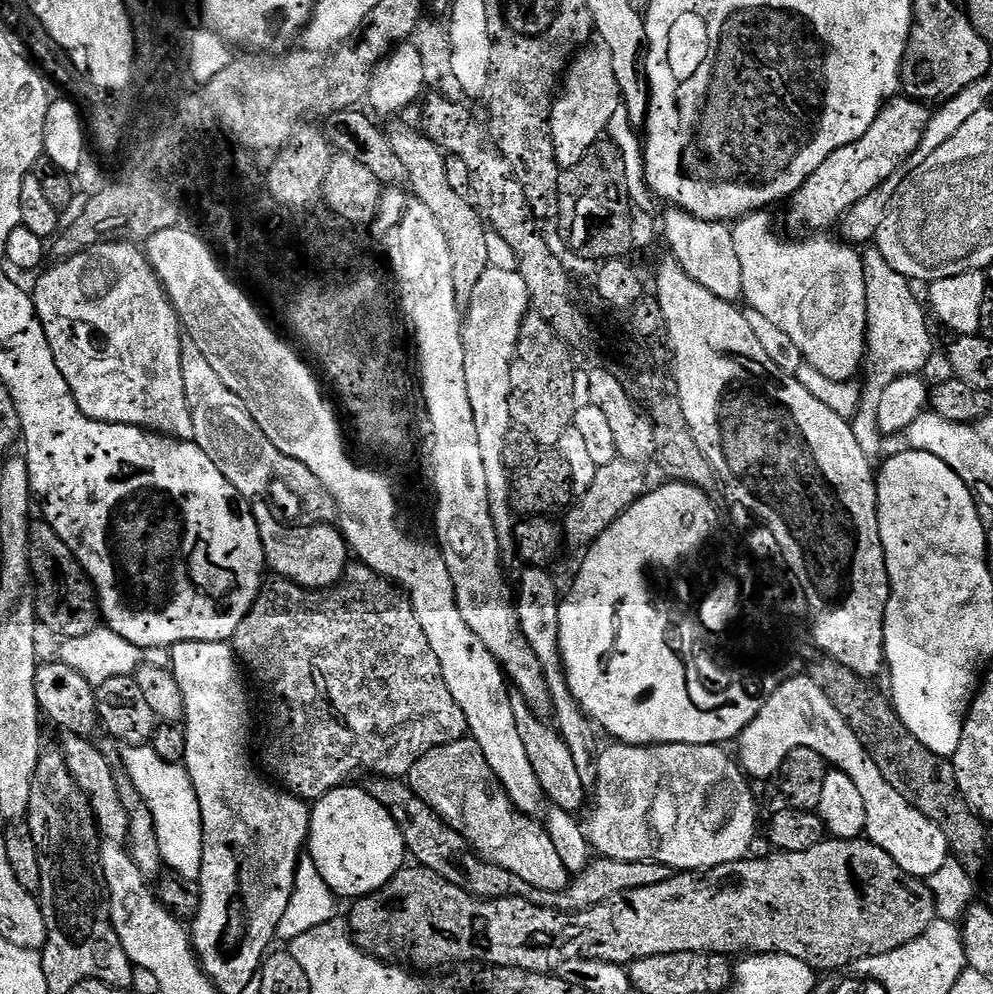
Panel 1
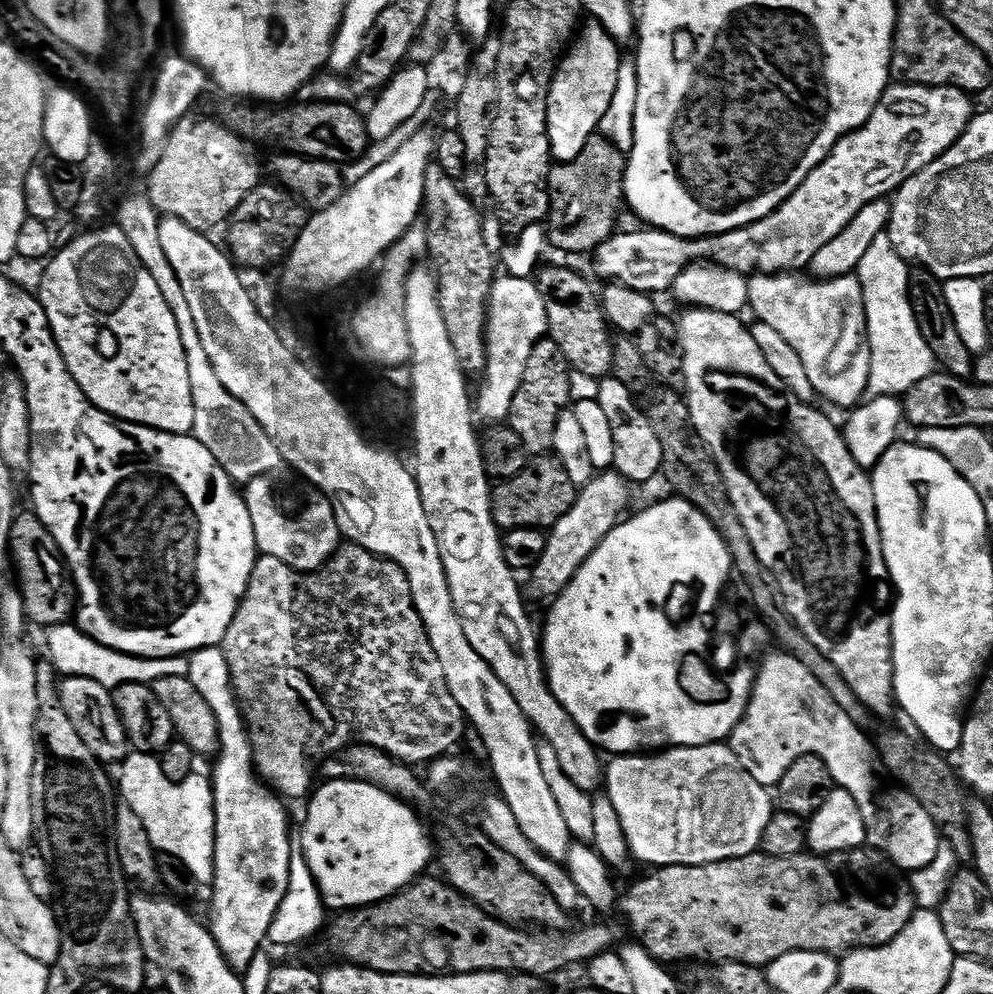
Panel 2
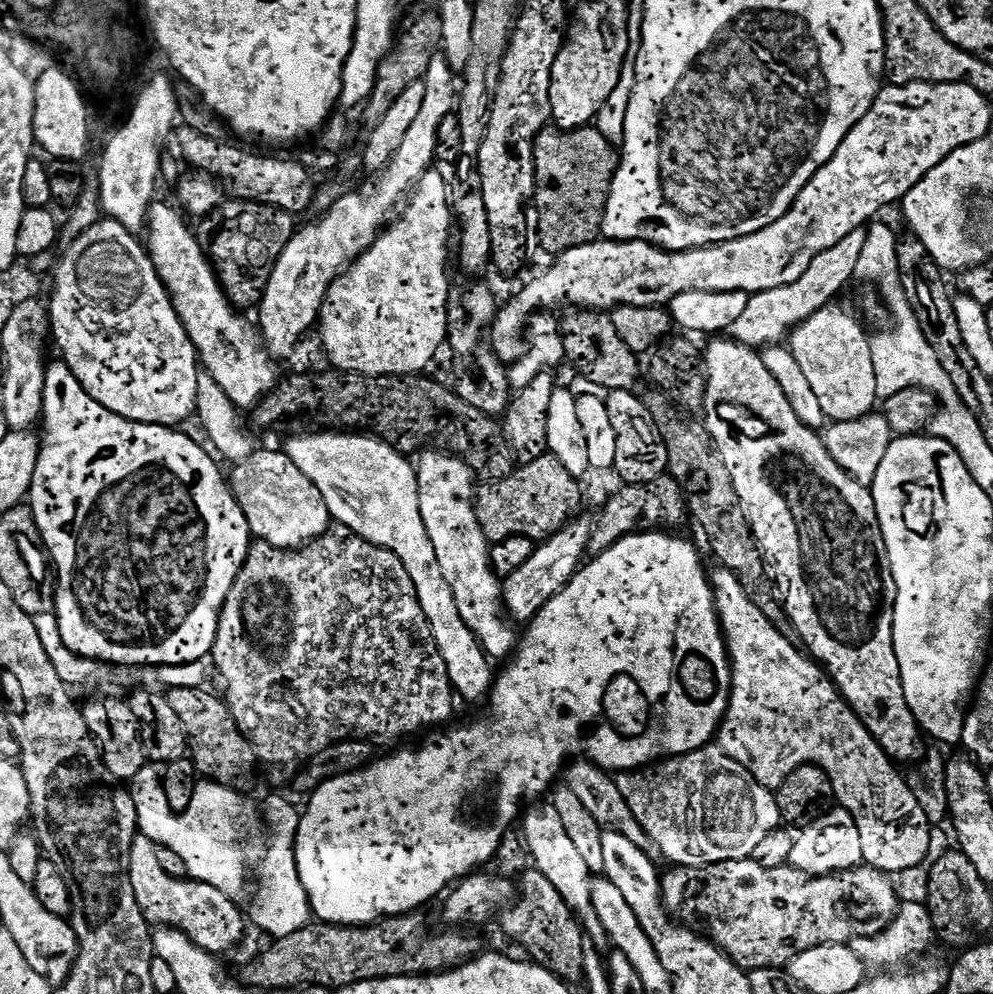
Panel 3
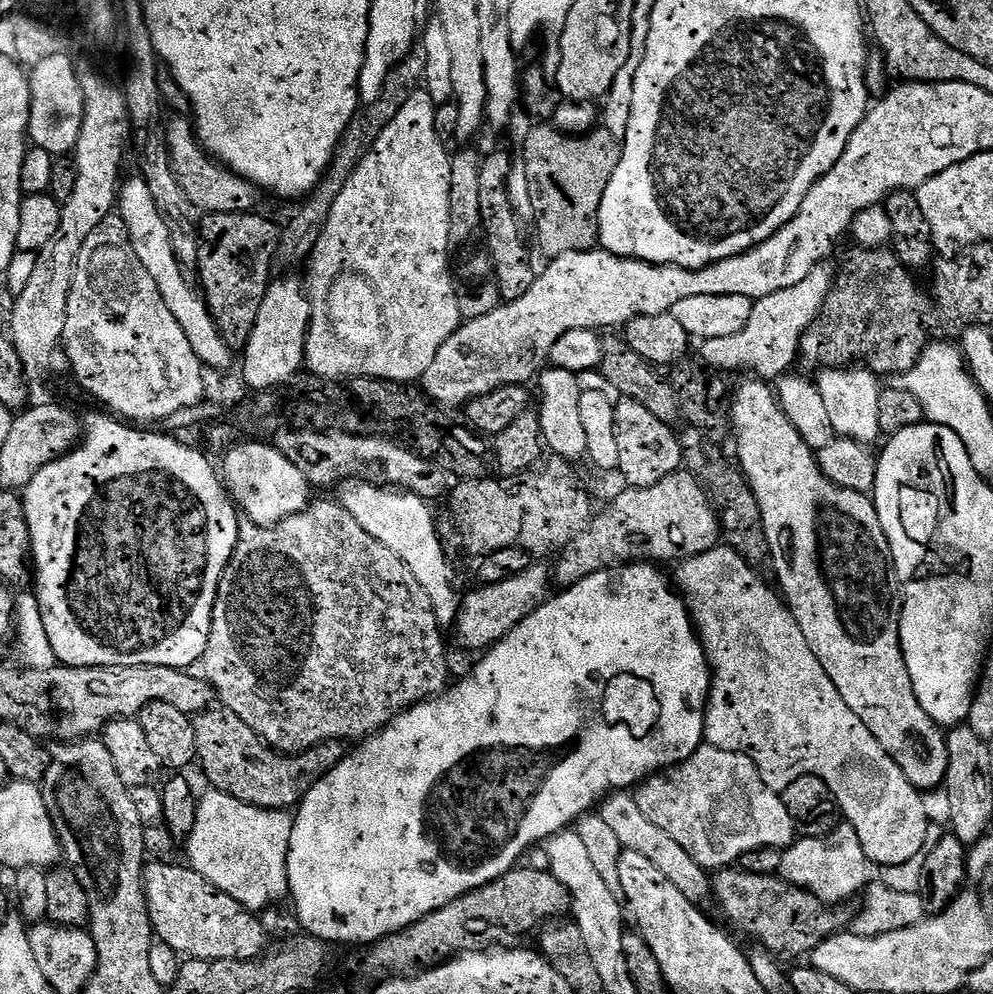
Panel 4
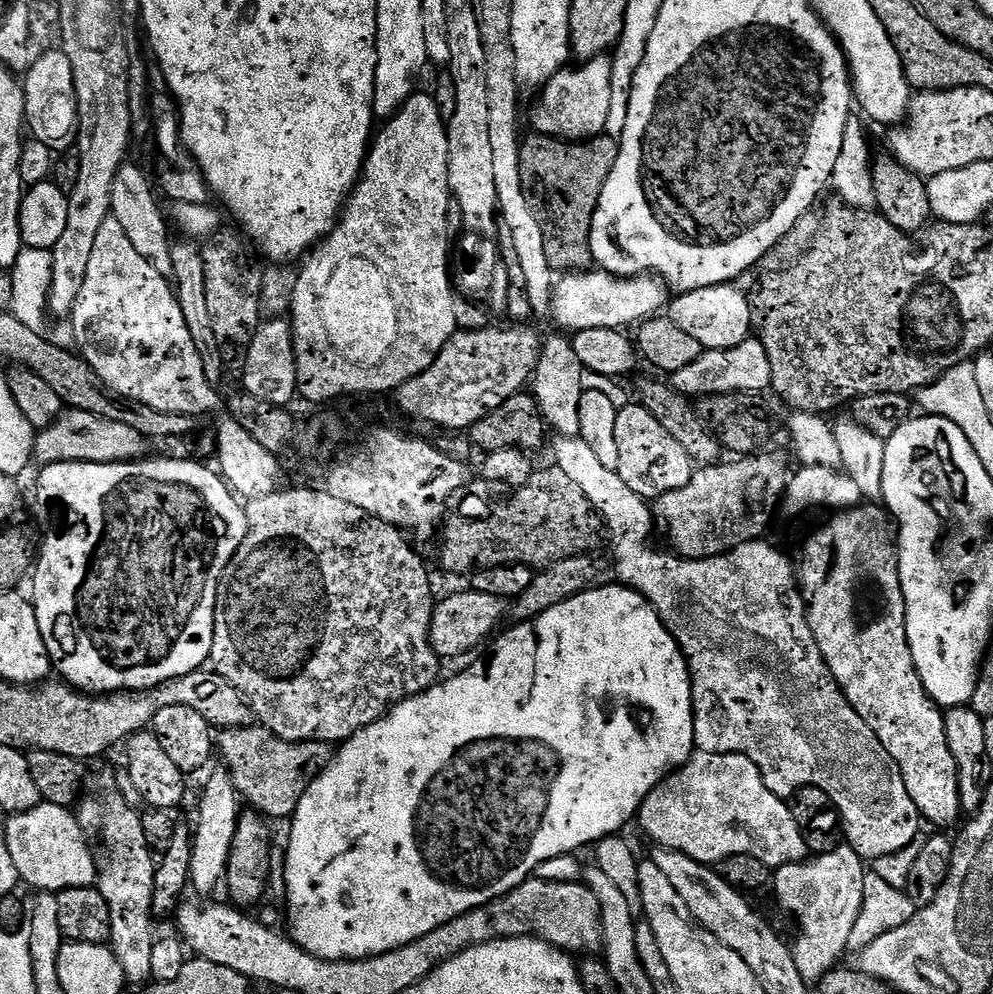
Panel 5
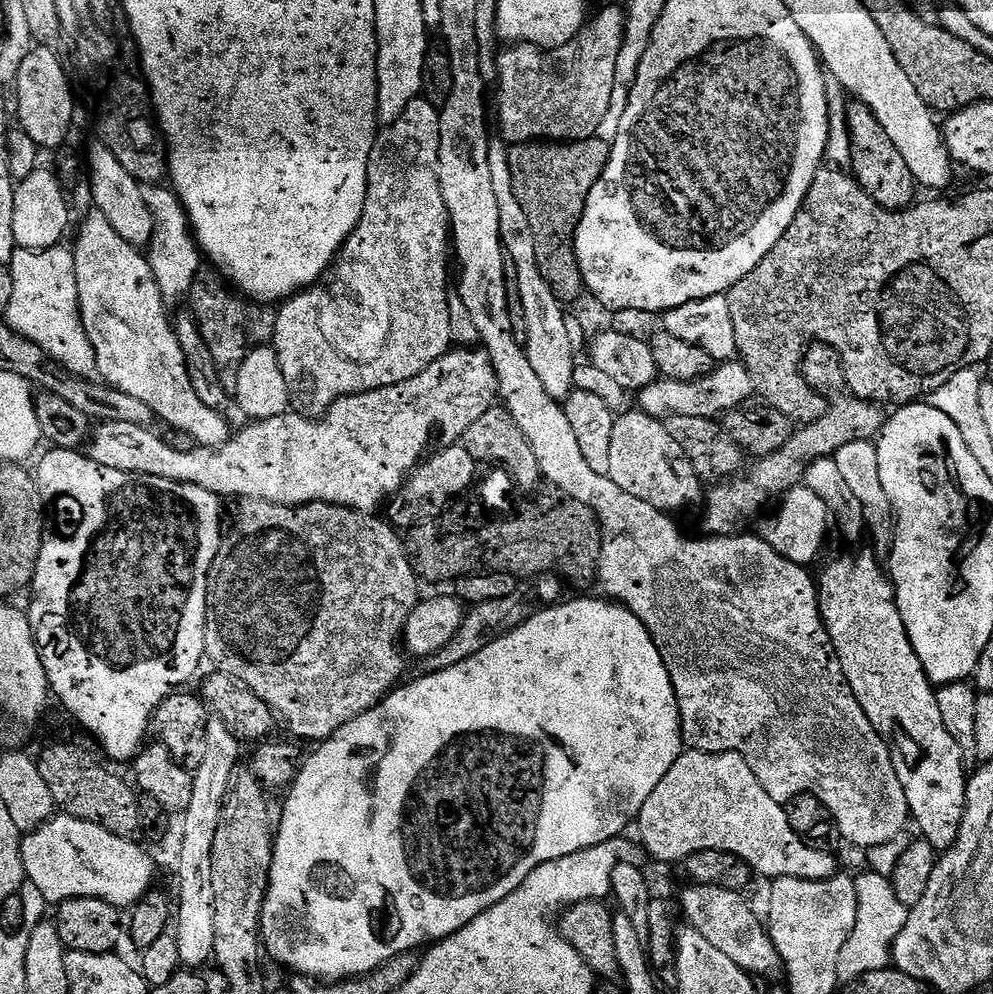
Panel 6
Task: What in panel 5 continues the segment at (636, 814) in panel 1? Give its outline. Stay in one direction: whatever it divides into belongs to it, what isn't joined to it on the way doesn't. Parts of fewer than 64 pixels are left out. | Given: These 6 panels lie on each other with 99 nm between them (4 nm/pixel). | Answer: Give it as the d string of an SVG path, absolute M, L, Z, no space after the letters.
M702 751L695 755L671 773L680 780L680 802L666 802L666 794L657 788L642 802L638 821L655 845L684 852L707 866L719 865L734 854L750 854L775 870L809 857L804 831L795 822L791 805L765 785L749 756Z

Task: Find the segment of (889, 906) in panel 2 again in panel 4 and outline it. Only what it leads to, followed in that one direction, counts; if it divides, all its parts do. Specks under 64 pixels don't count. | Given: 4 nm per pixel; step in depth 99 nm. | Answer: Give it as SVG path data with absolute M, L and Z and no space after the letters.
M729 866L715 873L711 881L714 900L720 903L724 916L740 932L745 932L759 947L767 949L776 958L782 956L807 957L824 940L829 940L838 931L836 916L831 907L819 900L807 888L799 888L790 882L780 879L779 875L763 876L743 872L739 866Z

